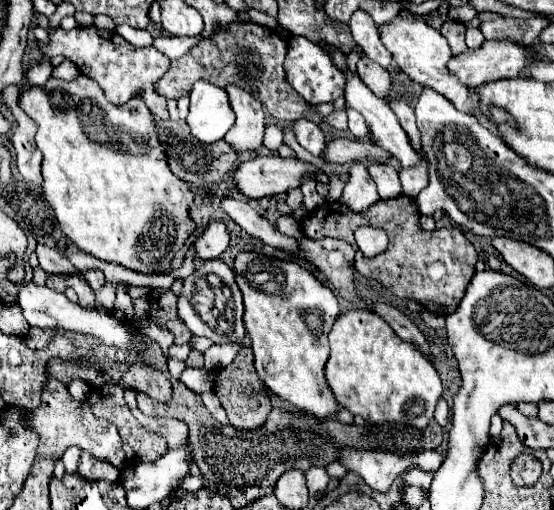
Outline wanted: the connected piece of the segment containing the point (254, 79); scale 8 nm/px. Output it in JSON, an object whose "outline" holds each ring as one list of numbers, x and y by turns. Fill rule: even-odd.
{"outline":[[236,20,218,34,200,40,182,58,172,60,170,70,156,82,156,92,166,98,178,100,180,96,190,94,196,80,208,80,220,88,224,88,226,84,236,84,244,88,266,106,266,110,280,122,280,126,304,118,308,112,320,112,322,116,332,114,334,112,332,104,312,106,288,84,284,72,284,56,286,56,286,42,280,40,280,36,272,28]]}

